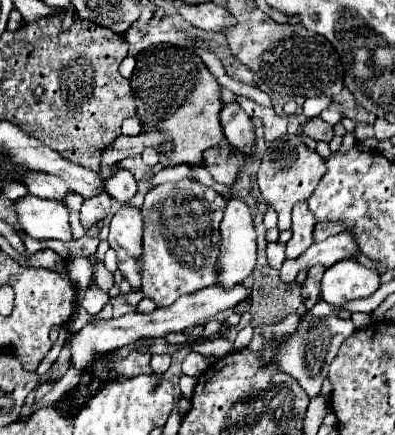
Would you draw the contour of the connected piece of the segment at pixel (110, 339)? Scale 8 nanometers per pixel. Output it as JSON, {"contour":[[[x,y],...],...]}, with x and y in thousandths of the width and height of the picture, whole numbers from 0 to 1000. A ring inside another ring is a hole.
{"contour":[[[542,655],[542,660],[511,664],[501,674],[486,674],[481,683],[456,683],[451,692],[441,692],[441,701],[430,701],[420,710],[395,710],[390,720],[375,720],[375,724],[324,720],[299,733],[233,738],[233,743],[213,747],[203,761],[182,766],[177,779],[167,779],[167,793],[177,798],[177,816],[182,816],[177,821],[182,844],[197,853],[213,853],[243,825],[243,816],[268,816],[299,798],[319,798],[365,775],[420,775],[425,766],[451,766],[451,761],[481,756],[481,752],[501,747],[511,733],[542,729],[572,710],[597,706],[608,692],[633,683],[633,674],[638,674],[638,664],[628,664],[618,655],[592,655],[592,664],[562,664],[562,655]]]}

